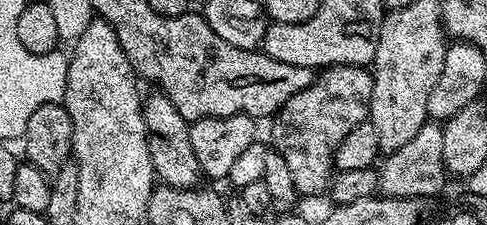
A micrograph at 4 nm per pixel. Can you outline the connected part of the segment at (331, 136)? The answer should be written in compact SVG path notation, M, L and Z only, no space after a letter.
M352 65L328 67L319 70L308 87L300 89L300 93L296 93L280 108L277 115L273 116L271 123L274 124L270 127L270 135L274 138L272 147L280 153L280 157L284 157L284 162L292 173L292 181L296 183L299 196L318 195L321 191L323 194L329 188L332 172L335 170L334 154L340 141L344 141L344 137L348 137L348 133L352 133L356 125L369 120L373 84L373 74L366 67Z

